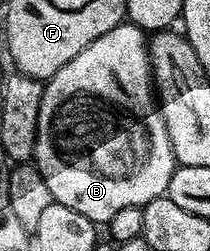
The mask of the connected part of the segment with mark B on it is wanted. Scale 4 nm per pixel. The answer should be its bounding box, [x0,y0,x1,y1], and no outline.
[31,20,177,224]

